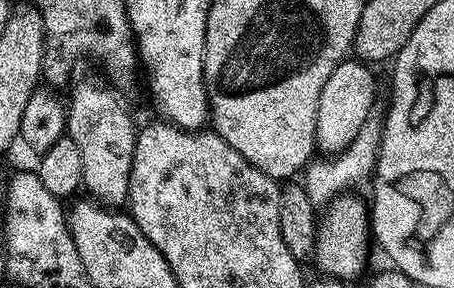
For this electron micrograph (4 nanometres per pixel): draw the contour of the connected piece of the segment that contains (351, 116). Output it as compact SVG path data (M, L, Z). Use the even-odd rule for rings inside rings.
M357 58L339 61L322 84L318 113L314 116L314 142L319 149L340 150L359 134L372 116L374 108L374 76L367 65Z

